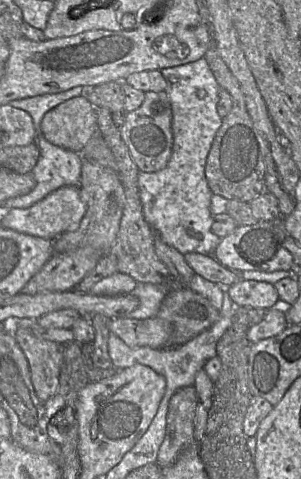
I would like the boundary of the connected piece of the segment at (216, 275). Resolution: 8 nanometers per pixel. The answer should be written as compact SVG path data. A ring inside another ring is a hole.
M187 253L184 255L186 262L193 271L208 281L219 284L223 288L234 285L240 278L228 268L222 266L210 255L200 253Z

